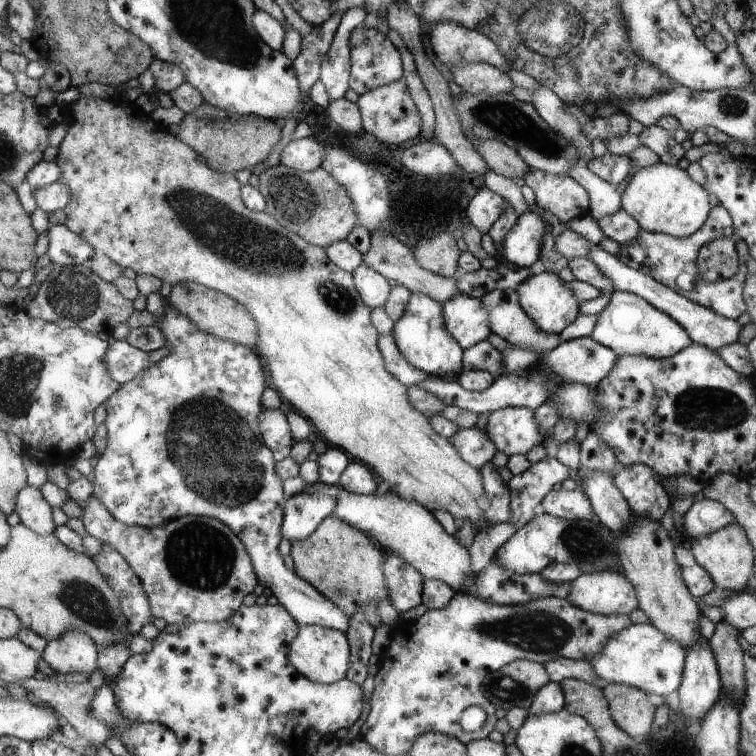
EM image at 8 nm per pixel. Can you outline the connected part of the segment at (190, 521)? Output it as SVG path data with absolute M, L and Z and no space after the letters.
M94 494L80 520L88 535L124 556L142 582L152 618L165 620L166 624L224 622L234 616L242 600L260 583L242 539L221 520L188 515L164 526L128 526L114 517Z

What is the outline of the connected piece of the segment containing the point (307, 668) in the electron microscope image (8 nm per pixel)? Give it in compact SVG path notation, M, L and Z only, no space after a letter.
M304 625L298 628L298 634L289 647L290 664L294 665L302 676L315 683L332 684L346 678L350 666L350 646L347 634L334 628L320 625Z

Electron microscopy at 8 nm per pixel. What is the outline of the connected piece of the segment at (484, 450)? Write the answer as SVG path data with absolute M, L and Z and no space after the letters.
M477 427L458 430L450 442L461 454L462 460L478 469L490 462L498 451L494 442L486 436L485 430Z

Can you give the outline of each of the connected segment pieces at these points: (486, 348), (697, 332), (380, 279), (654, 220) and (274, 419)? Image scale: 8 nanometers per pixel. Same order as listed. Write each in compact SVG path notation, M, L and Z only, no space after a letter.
M486 341L465 349L464 370L490 372L497 379L504 374L502 354Z
M588 242L590 245L590 260L594 261L594 264L598 264L600 269L614 284L616 291L630 292L636 294L647 300L654 306L654 308L661 309L662 312L668 313L675 321L685 327L687 333L689 333L690 340L693 343L705 345L710 349L719 349L722 346L728 346L728 344L738 343L739 335L744 326L740 325L738 320L726 318L714 310L704 307L698 303L692 302L687 298L684 298L681 294L678 294L675 290L652 280L650 276L638 272L638 270L632 270L632 267L628 268L624 262L620 262L616 255L607 252L599 244Z
M365 261L354 270L352 275L356 281L357 290L361 293L361 298L366 306L372 310L374 308L384 309L384 304L386 304L391 290L388 279L366 266Z
M658 162L636 171L622 188L621 205L642 229L684 238L694 234L708 220L708 192L678 166Z
M262 408L261 432L264 434L266 446L270 448L276 461L289 456L294 440L292 429L289 422L286 422L286 414L282 410Z

